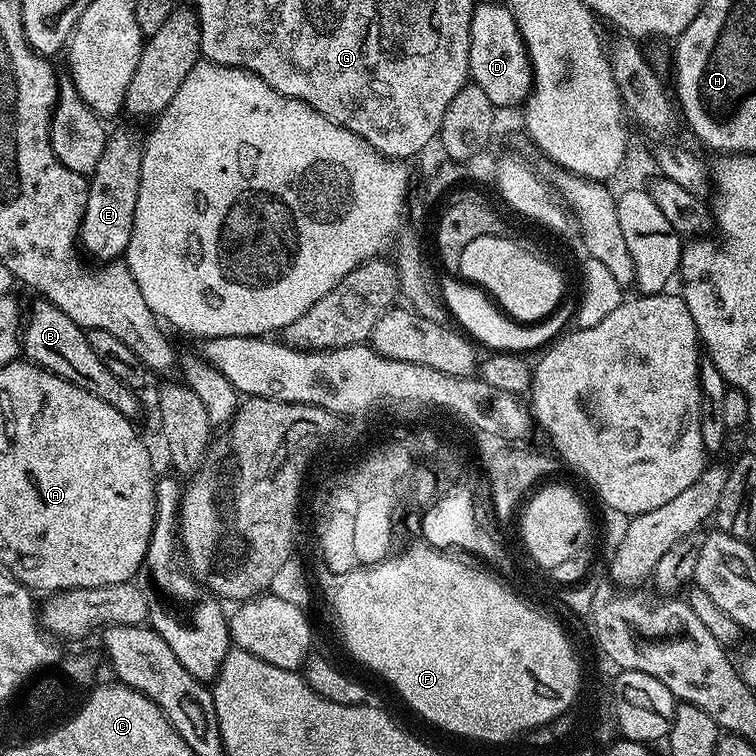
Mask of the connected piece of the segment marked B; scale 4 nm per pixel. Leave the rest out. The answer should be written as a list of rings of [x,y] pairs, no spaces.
[[[37,299],[37,304],[33,306],[32,313],[27,313],[22,324],[22,352],[25,357],[31,358],[47,372],[58,374],[74,386],[82,386],[90,394],[102,398],[114,410],[118,410],[122,415],[132,418],[140,408],[140,400],[135,391],[124,385],[117,376],[110,374],[106,366],[102,366],[102,358],[90,350],[90,342],[85,329],[78,327],[58,306],[54,306],[49,300]]]

